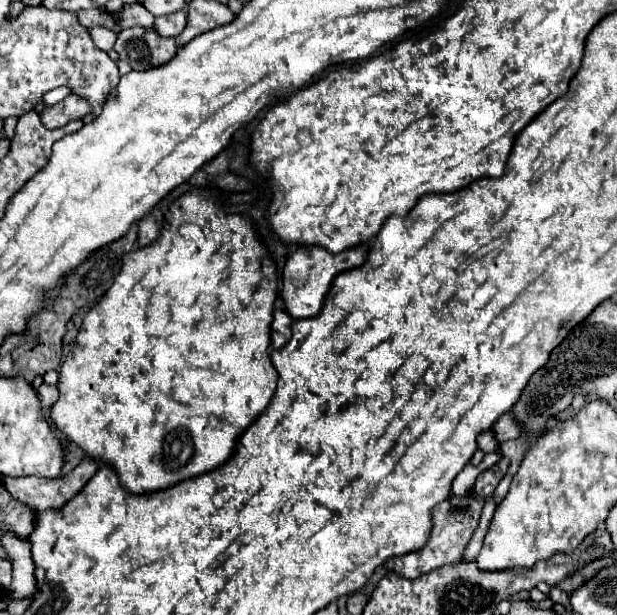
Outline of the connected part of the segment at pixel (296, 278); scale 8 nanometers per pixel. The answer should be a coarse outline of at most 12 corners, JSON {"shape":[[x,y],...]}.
{"shape":[[298,247],[282,271],[292,319],[318,315],[332,279],[362,265],[366,247],[334,255]]}

